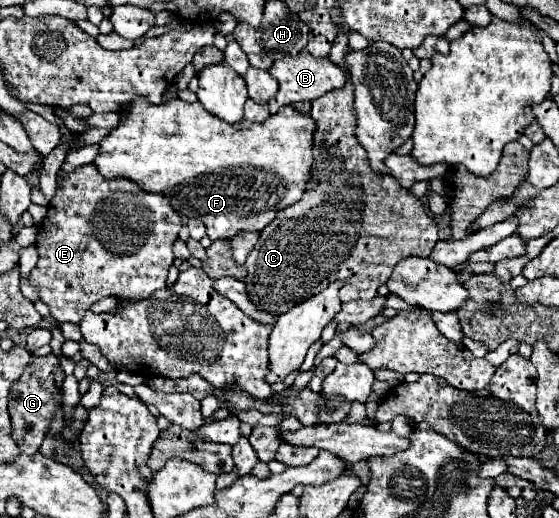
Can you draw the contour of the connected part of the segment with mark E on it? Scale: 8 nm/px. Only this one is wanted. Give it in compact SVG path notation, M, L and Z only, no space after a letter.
M93 163L83 165L83 167L75 169L73 173L69 173L69 175L65 177L63 185L57 189L57 195L53 197L53 203L51 203L51 207L49 207L49 211L47 211L47 217L43 219L41 229L39 229L39 235L37 235L39 261L37 261L35 269L31 271L29 281L31 281L31 285L37 289L41 301L49 305L51 315L55 317L57 323L65 323L65 321L69 321L69 323L79 323L81 317L83 317L83 313L85 313L93 303L97 303L99 299L111 297L111 295L119 295L119 297L135 299L135 301L137 301L137 299L147 299L147 297L151 297L153 291L167 287L167 273L169 273L169 267L173 265L173 251L171 251L171 247L173 247L173 243L175 243L175 239L177 239L177 233L179 233L181 225L183 225L183 223L181 223L179 215L171 209L167 197L155 195L155 193L147 193L147 191L139 189L133 181L127 181L127 179L107 181L107 179L99 177L99 173L97 173L97 169L93 167Z

